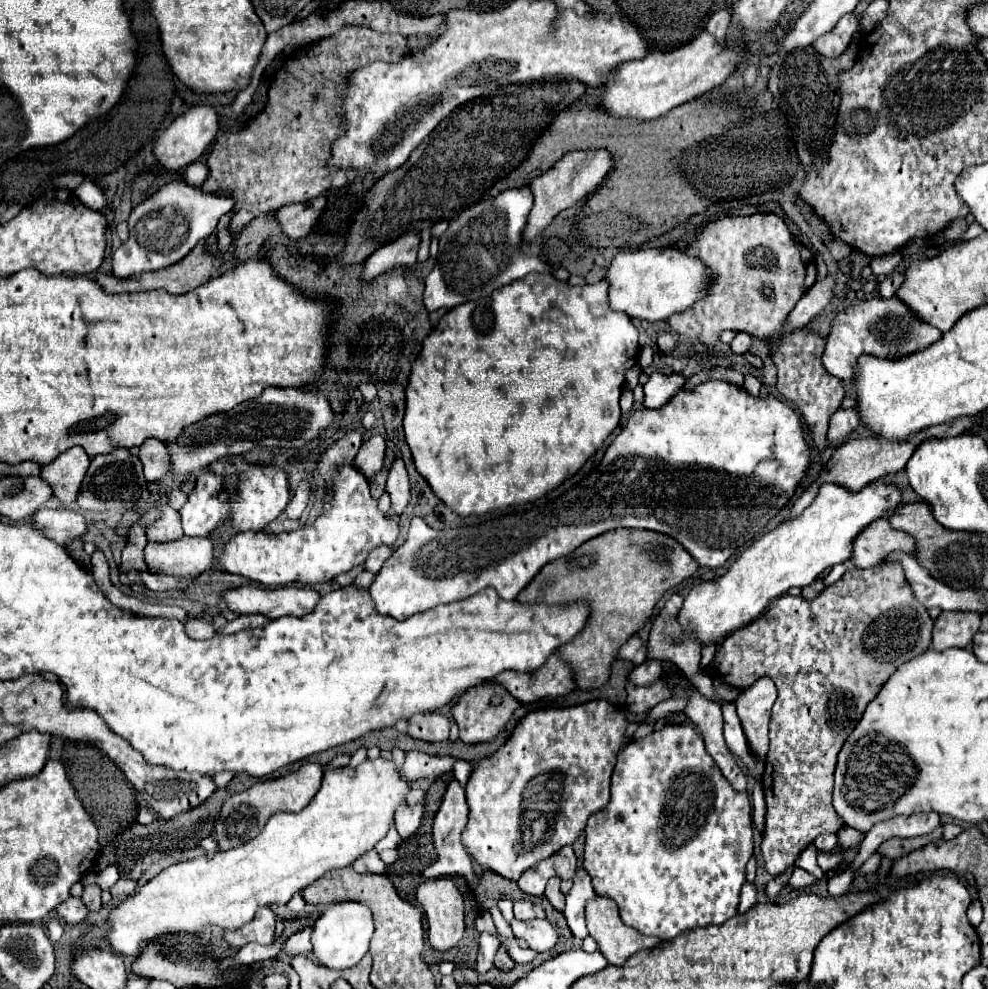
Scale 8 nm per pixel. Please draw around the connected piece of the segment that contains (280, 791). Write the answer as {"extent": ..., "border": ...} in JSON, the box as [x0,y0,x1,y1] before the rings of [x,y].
{"extent":[214,763,324,851],"border":[[[306,763],[294,773],[288,773],[278,779],[260,781],[244,793],[230,795],[224,801],[220,815],[216,819],[216,825],[214,825],[214,837],[218,843],[218,851],[234,849],[234,847],[254,839],[262,831],[262,825],[278,811],[302,811],[302,807],[306,807],[310,803],[310,799],[316,795],[316,791],[320,789],[322,775],[324,773],[318,763]]]}

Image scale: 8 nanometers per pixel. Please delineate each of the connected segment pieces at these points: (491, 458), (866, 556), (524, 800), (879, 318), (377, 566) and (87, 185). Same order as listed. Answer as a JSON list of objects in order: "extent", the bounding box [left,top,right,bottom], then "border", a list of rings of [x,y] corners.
[{"extent":[404,273,638,515],"border":[[[530,273],[516,279],[510,285],[500,287],[492,295],[462,303],[450,309],[434,331],[424,339],[422,351],[414,361],[410,379],[406,385],[406,413],[404,413],[404,439],[412,451],[416,471],[428,481],[432,491],[440,501],[444,501],[458,515],[484,515],[490,509],[504,509],[510,505],[522,505],[540,499],[554,487],[558,487],[566,477],[574,475],[608,439],[608,435],[620,423],[618,399],[624,385],[626,371],[636,365],[638,359],[638,329],[626,313],[612,311],[608,305],[606,279],[594,285],[572,287],[558,281],[552,273]]]},{"extent":[852,519,916,569],"border":[[[878,519],[854,539],[852,563],[860,569],[874,567],[882,563],[892,551],[904,551],[908,555],[914,555],[916,541],[912,535],[892,529],[888,519]]]},{"extent":[462,699,628,881],"border":[[[600,699],[600,701],[588,701],[588,703],[582,703],[582,705],[572,705],[572,707],[552,707],[552,709],[536,709],[536,711],[530,711],[526,717],[522,717],[522,721],[518,721],[518,725],[514,727],[512,735],[506,739],[506,743],[490,757],[478,761],[470,773],[470,779],[466,783],[466,799],[468,799],[468,805],[470,805],[470,819],[468,819],[468,825],[462,833],[462,843],[464,847],[468,849],[468,853],[474,857],[474,861],[482,867],[482,869],[490,869],[510,881],[518,881],[520,875],[534,867],[538,861],[542,859],[548,859],[550,855],[554,855],[556,851],[560,851],[564,845],[572,845],[574,839],[580,835],[580,831],[586,827],[586,821],[592,813],[600,811],[602,807],[606,807],[606,801],[610,797],[610,775],[612,775],[612,769],[614,769],[614,763],[616,763],[616,753],[620,751],[622,747],[622,739],[624,739],[624,733],[626,733],[626,727],[628,727],[628,721],[624,717],[624,711],[616,705],[610,705],[608,701]]]},{"extent":[822,297,942,383],"border":[[[874,297],[860,301],[836,315],[826,339],[822,363],[828,373],[844,383],[852,383],[860,355],[874,355],[880,359],[904,359],[908,355],[914,355],[916,351],[922,351],[924,347],[930,347],[940,337],[942,331],[930,327],[930,323],[922,323],[922,319],[914,319],[914,311],[906,309],[906,305],[898,297]]]},{"extent":[366,547,392,573],"border":[[[376,547],[374,551],[370,551],[370,555],[368,555],[368,559],[366,559],[366,569],[368,571],[372,571],[372,573],[378,573],[380,569],[382,569],[382,565],[384,565],[384,561],[388,561],[390,559],[390,555],[392,555],[392,547]]]},{"extent":[76,181,106,211],"border":[[[84,181],[82,185],[78,185],[78,187],[76,187],[76,195],[78,195],[78,199],[80,199],[86,207],[90,207],[90,209],[100,211],[102,207],[106,207],[104,191],[102,191],[96,183],[92,183],[92,181]]]}]

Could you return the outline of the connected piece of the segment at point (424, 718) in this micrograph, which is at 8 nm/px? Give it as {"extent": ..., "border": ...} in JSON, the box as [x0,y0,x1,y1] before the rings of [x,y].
{"extent":[408,713,450,743],"border":[[[418,713],[408,721],[408,735],[412,739],[440,743],[448,741],[450,717],[444,713]]]}

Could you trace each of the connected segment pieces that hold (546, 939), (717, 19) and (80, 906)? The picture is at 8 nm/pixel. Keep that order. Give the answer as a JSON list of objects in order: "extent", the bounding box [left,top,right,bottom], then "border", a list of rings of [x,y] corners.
[{"extent":[510,919,558,953],"border":[[[512,919],[510,929],[512,929],[514,937],[524,939],[528,943],[528,947],[538,953],[552,949],[558,939],[558,935],[548,919],[534,919],[534,921]]]},{"extent":[706,9,730,39],"border":[[[720,9],[718,13],[714,13],[714,15],[708,19],[706,31],[712,33],[714,37],[722,39],[722,37],[728,35],[728,27],[730,27],[730,11],[728,11],[728,9]]]},{"extent":[56,897,90,925],"border":[[[70,897],[70,899],[66,899],[66,903],[60,903],[56,907],[56,915],[70,925],[82,923],[88,913],[90,913],[88,907],[82,903],[82,899],[76,899],[76,897]]]}]

